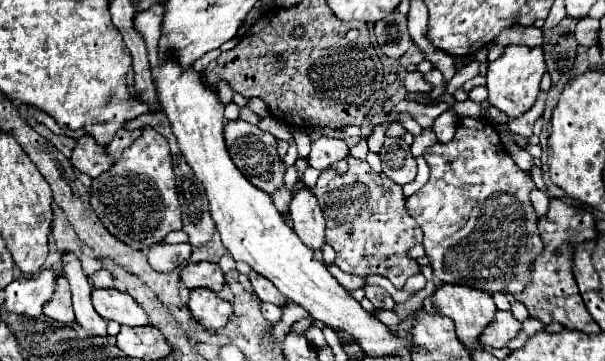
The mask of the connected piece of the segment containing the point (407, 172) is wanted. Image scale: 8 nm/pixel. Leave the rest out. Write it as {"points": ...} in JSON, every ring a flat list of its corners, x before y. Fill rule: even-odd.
{"points":[[386,139,382,149,382,173,398,185,406,185,416,177,416,159,402,143,402,139]]}

